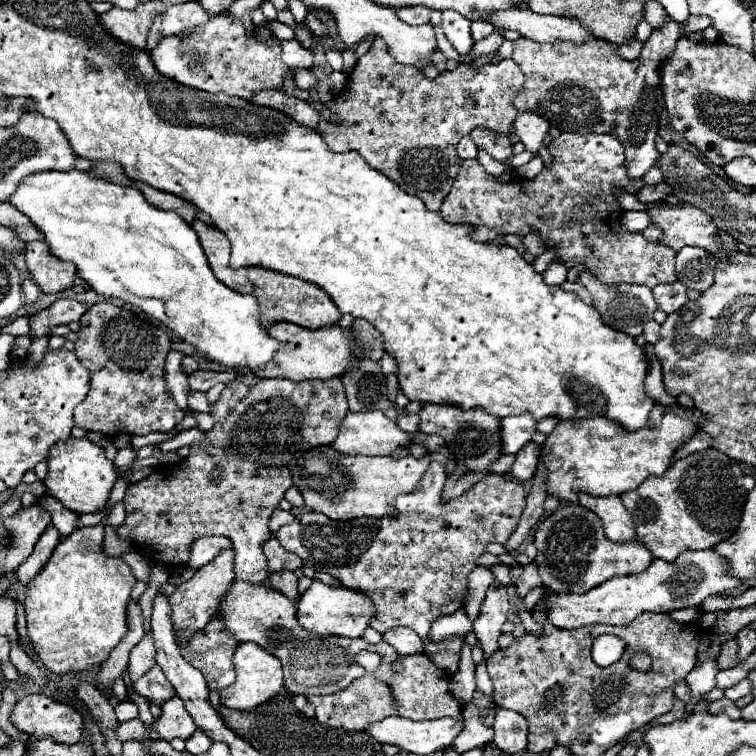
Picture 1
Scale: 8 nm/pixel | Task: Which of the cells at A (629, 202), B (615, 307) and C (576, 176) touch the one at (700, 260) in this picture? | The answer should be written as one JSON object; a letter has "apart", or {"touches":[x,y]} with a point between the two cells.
{"A":"apart","B":"apart","C":{"touches":[674,265]}}

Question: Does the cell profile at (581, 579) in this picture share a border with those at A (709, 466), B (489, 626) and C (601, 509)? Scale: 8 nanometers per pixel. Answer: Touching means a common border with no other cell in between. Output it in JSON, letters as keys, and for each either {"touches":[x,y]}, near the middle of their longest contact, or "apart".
{"A":{"touches":[647,547]},"B":"apart","C":{"touches":[603,526]}}

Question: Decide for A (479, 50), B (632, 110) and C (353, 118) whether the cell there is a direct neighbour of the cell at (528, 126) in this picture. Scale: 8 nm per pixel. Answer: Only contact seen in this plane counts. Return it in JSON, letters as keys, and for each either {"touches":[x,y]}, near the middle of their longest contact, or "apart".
{"A":"apart","B":{"touches":[537,115]},"C":{"touches":[513,122]}}

